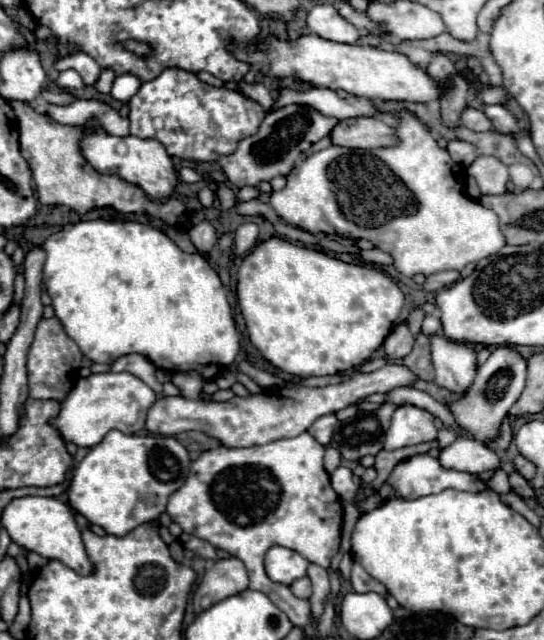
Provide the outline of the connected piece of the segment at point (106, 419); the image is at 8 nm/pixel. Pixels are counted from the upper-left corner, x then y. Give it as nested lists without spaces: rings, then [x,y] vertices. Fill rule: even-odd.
[[[100,373],[100,375],[90,375],[90,377],[80,377],[78,383],[72,387],[70,395],[60,403],[60,411],[56,417],[50,419],[50,425],[60,433],[60,437],[66,443],[74,443],[76,447],[94,447],[102,441],[102,437],[110,429],[118,429],[122,433],[138,433],[144,429],[146,421],[146,411],[148,407],[156,401],[156,393],[138,377],[132,377],[132,373]]]

